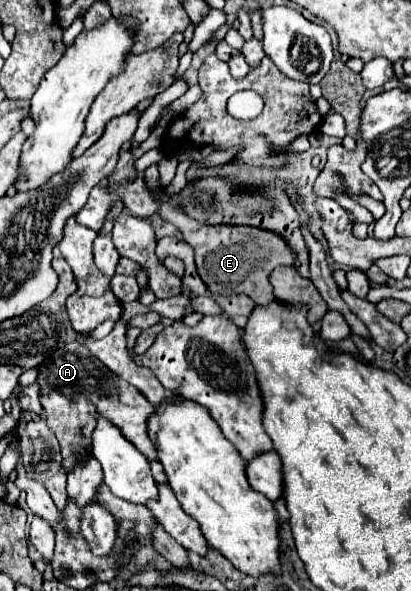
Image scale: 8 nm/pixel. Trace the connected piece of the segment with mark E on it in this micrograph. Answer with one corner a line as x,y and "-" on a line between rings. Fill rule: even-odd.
161,206
161,218
175,224
185,242
195,250
195,264
201,280
209,286
211,292
233,296
233,294
247,294
257,304
273,302
273,286
269,276
273,268
281,264
293,264
297,260
297,252
287,244
283,236
271,230
263,230
257,226
233,226
233,224
217,224
205,226
195,222
193,218
185,216
177,208

